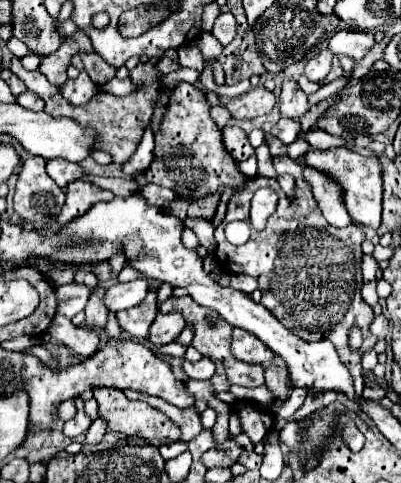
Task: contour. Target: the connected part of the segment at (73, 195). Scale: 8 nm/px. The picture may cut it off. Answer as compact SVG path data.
M80 179L68 183L64 191L66 191L66 202L62 208L62 213L54 221L42 225L38 231L48 231L48 229L58 229L62 225L68 225L68 221L78 219L80 215L84 215L96 203L114 199L112 191L104 191L96 185L92 185L88 181L80 181Z

